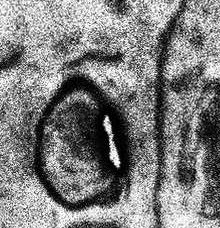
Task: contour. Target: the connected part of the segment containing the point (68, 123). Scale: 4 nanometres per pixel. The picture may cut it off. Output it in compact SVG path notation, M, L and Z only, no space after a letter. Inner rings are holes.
M84 90L68 94L56 110L48 110L40 127L44 141L44 170L52 174L52 186L56 186L60 198L68 198L68 202L84 202L84 198L100 194L100 190L112 182L112 174L120 170L120 154L116 154L112 122L108 122L108 114L96 106L92 94L84 94Z

